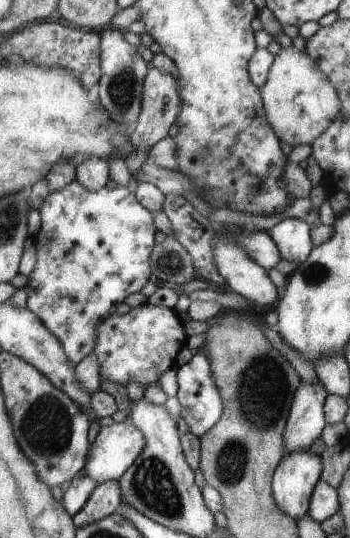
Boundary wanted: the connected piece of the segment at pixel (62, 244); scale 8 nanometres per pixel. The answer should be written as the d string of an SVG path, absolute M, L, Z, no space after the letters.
M77 181L69 183L63 190L51 193L45 196L43 203L38 209L40 215L40 229L33 236L35 245L36 261L33 271L27 276L28 281L23 287L26 292L26 308L29 309L43 323L43 326L49 330L60 342L66 354L67 360L74 366L81 358L90 352L92 346L96 343L95 326L104 318L115 312L115 309L125 297L131 293L137 293L138 290L148 281L150 275L149 255L152 246L155 244L153 236L157 231L153 224L152 214L137 202L135 195L129 191L128 187L114 187L107 190L101 187L96 191L85 190Z

